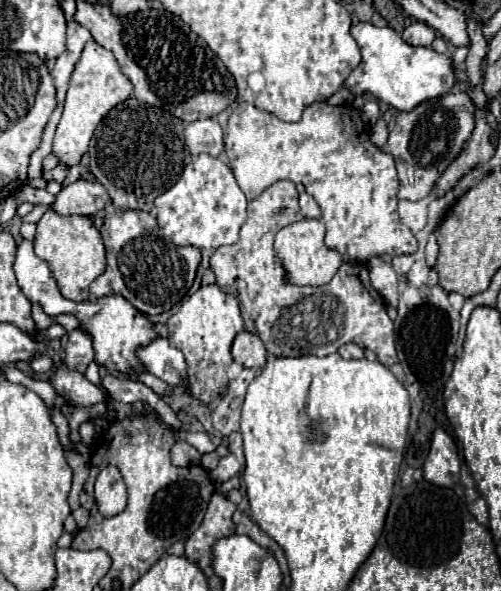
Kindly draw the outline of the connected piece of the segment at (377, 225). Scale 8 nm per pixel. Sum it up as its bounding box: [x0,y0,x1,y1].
[225,101,417,263]

